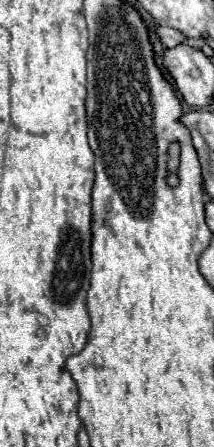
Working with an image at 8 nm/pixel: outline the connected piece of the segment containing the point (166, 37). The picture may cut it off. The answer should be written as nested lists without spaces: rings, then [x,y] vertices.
[[[156,27],[156,35],[164,47],[176,47],[184,41],[184,35],[172,27]]]

